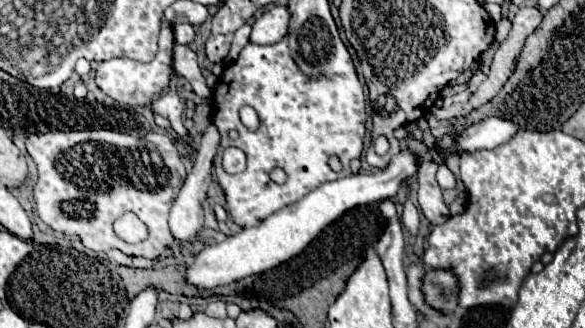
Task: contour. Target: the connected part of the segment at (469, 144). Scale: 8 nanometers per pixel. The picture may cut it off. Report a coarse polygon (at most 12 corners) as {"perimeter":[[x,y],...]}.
{"perimeter":[[489,117],[469,125],[459,135],[443,135],[435,149],[459,153],[493,149],[517,133],[517,125]]}

